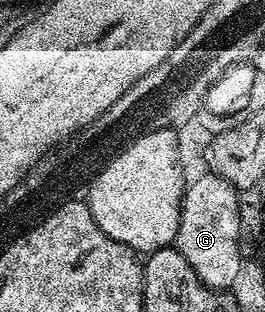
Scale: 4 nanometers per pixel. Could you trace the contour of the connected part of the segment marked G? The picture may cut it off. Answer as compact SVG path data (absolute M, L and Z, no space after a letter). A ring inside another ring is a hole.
M204 172L201 178L187 183L184 200L180 203L180 223L174 248L186 256L206 286L230 288L230 278L235 278L230 264L241 263L238 232L240 201L236 187L211 172ZM224 256L230 256L230 262L226 262Z

